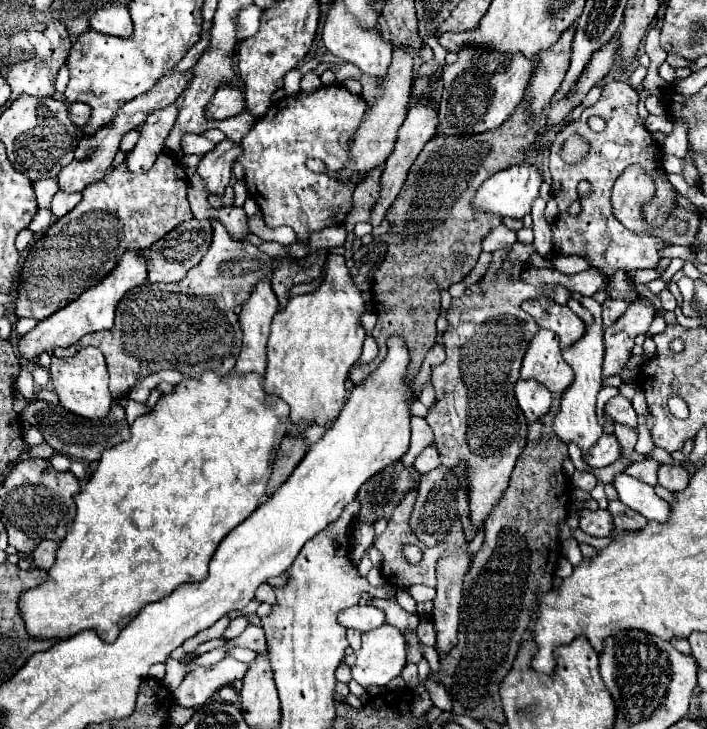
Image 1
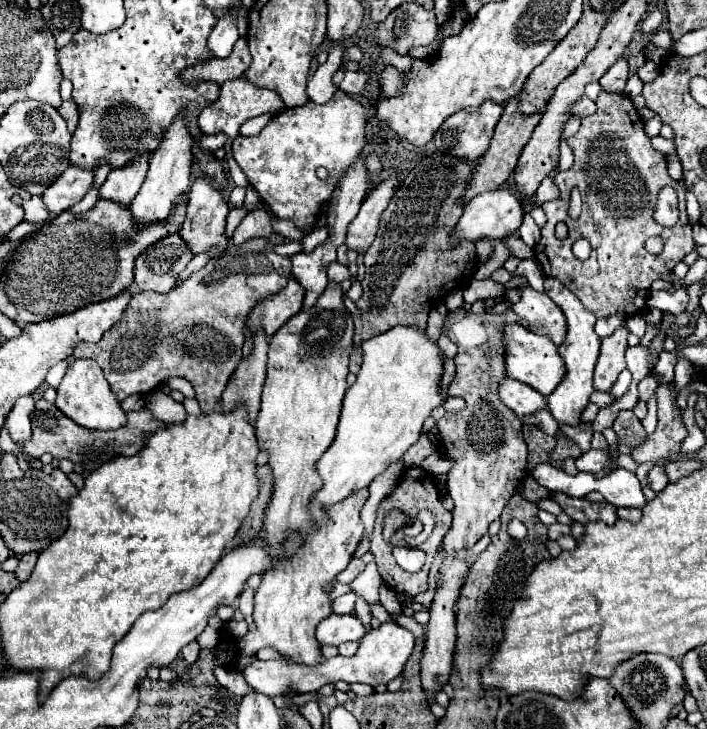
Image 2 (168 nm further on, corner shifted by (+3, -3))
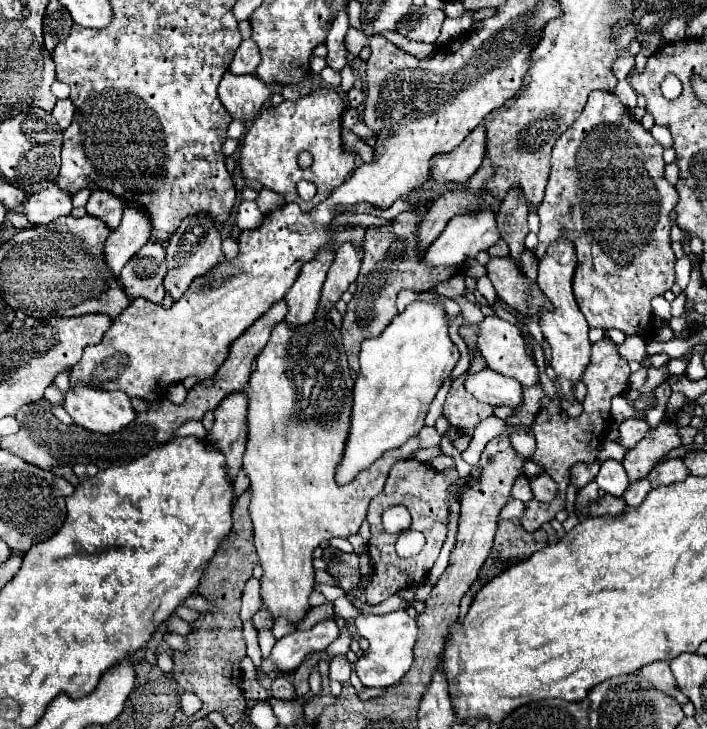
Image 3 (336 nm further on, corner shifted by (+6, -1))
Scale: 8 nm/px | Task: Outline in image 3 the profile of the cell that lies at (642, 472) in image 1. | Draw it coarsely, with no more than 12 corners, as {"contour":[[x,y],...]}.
{"contour":[[682,459],[658,463],[648,481],[652,487],[684,481],[690,471]]}

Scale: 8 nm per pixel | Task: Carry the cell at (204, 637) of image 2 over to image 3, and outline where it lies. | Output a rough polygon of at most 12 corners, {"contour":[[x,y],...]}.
{"contour":[[178,615],[166,621],[166,629],[172,633],[188,635],[190,623],[182,621]]}

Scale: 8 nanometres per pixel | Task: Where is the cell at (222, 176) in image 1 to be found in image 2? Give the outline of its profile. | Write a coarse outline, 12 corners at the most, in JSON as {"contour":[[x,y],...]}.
{"contour":[[211,177],[189,191],[179,235],[191,251],[227,247],[229,205]]}

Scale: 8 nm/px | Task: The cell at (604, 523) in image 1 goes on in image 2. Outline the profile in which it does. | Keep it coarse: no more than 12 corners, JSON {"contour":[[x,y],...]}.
{"contour":[[553,493],[563,511],[581,525],[613,525],[613,505]]}

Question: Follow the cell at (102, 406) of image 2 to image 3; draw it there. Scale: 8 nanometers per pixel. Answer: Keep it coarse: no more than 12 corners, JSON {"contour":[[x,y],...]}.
{"contour":[[82,383],[64,395],[76,425],[100,435],[136,417],[128,395]]}

